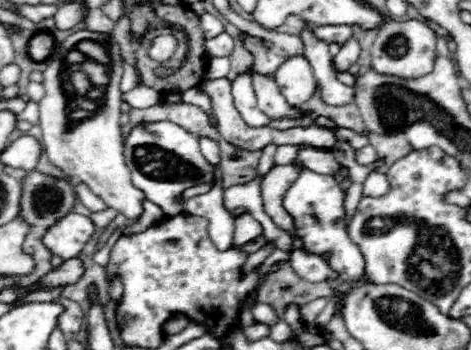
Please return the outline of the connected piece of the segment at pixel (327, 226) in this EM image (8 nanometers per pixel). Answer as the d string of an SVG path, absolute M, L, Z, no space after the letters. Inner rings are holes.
M301 166L297 180L285 192L283 208L293 218L295 236L299 236L303 242L301 250L317 256L329 254L329 266L341 272L341 280L359 280L365 274L365 260L361 260L357 244L353 244L347 234L343 202L345 190L333 176L323 176Z

